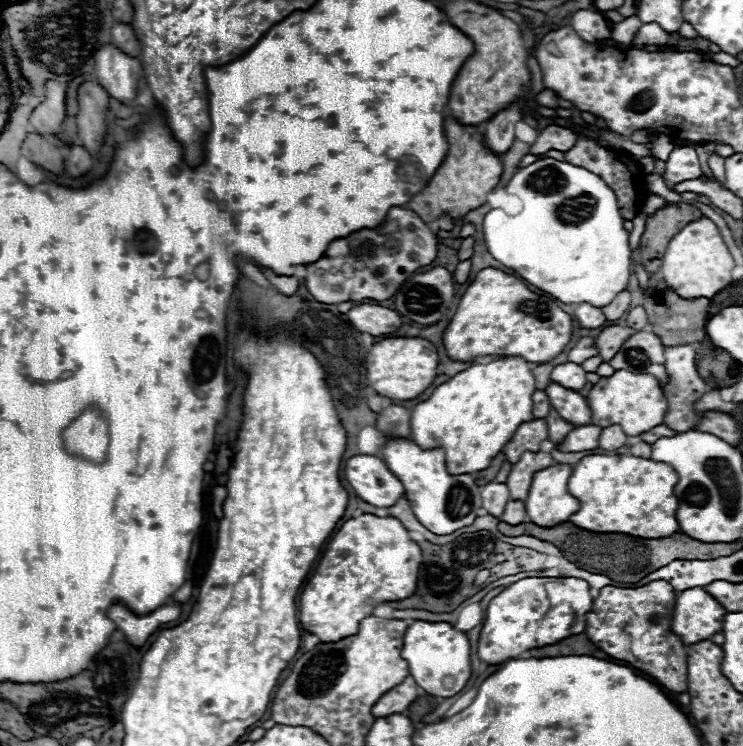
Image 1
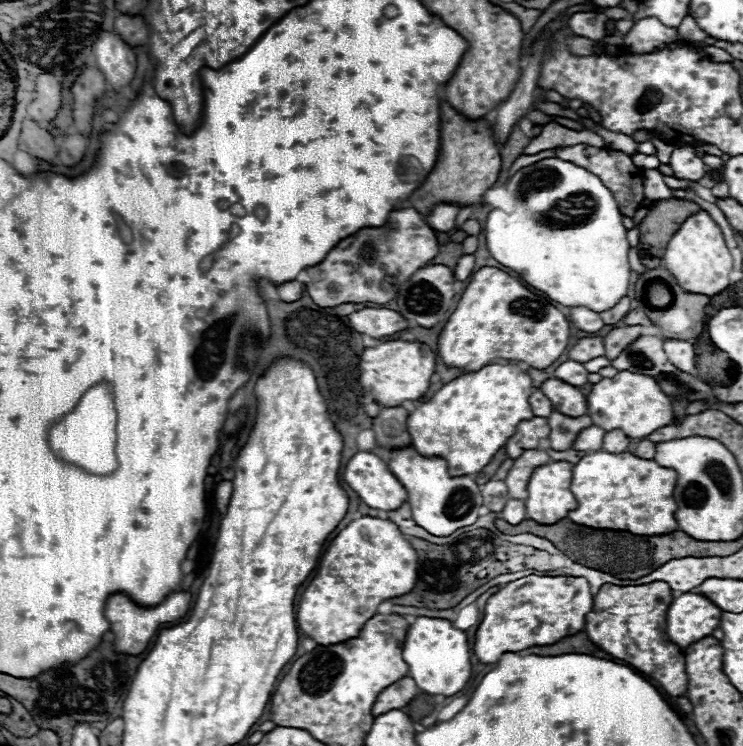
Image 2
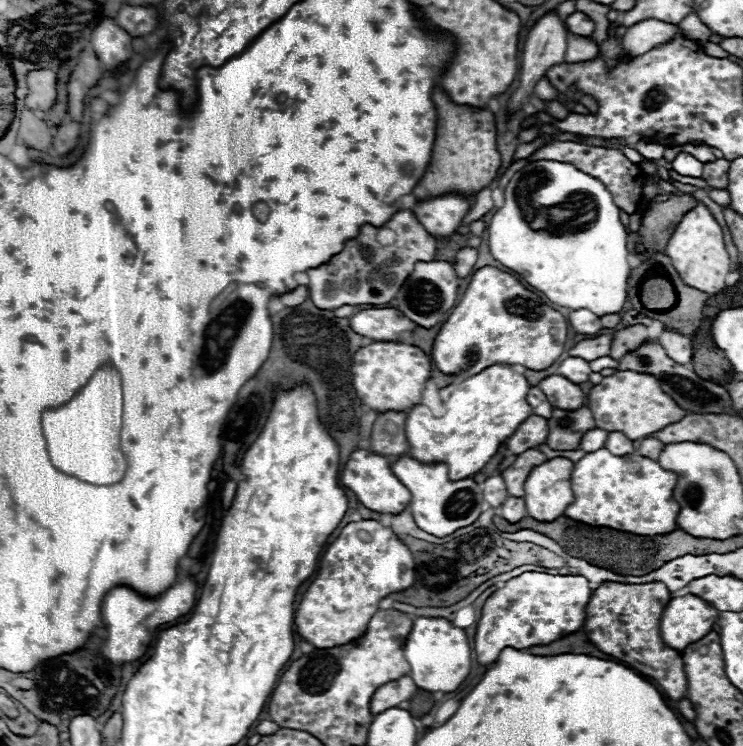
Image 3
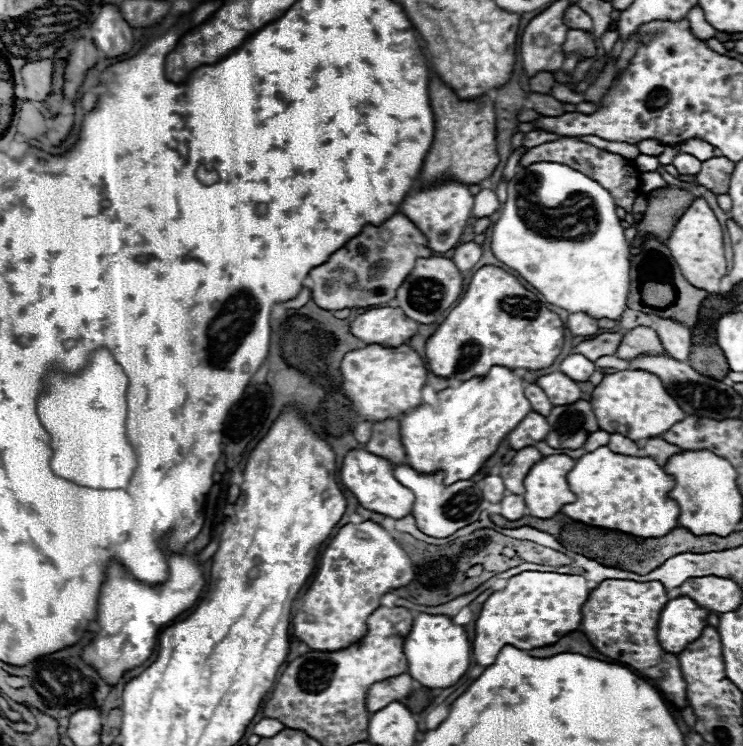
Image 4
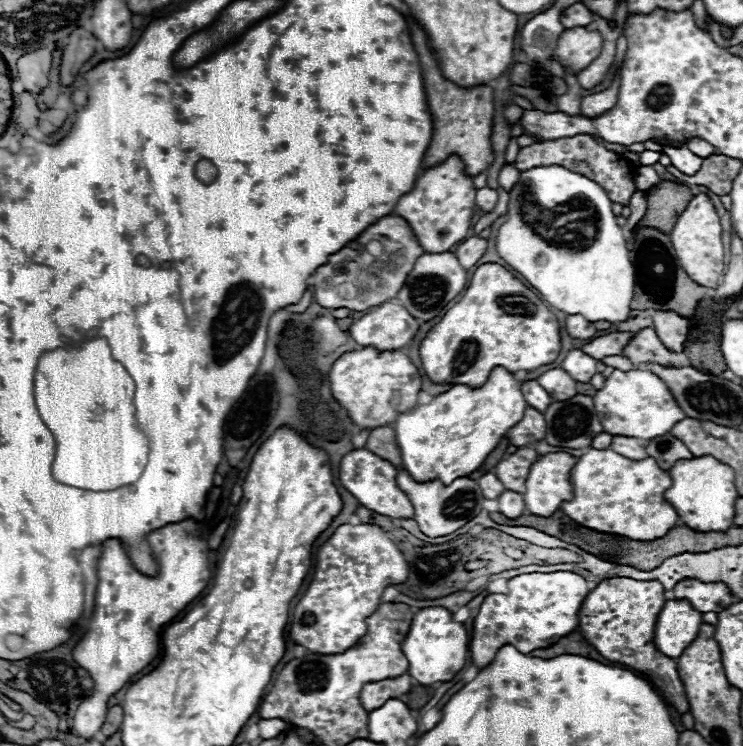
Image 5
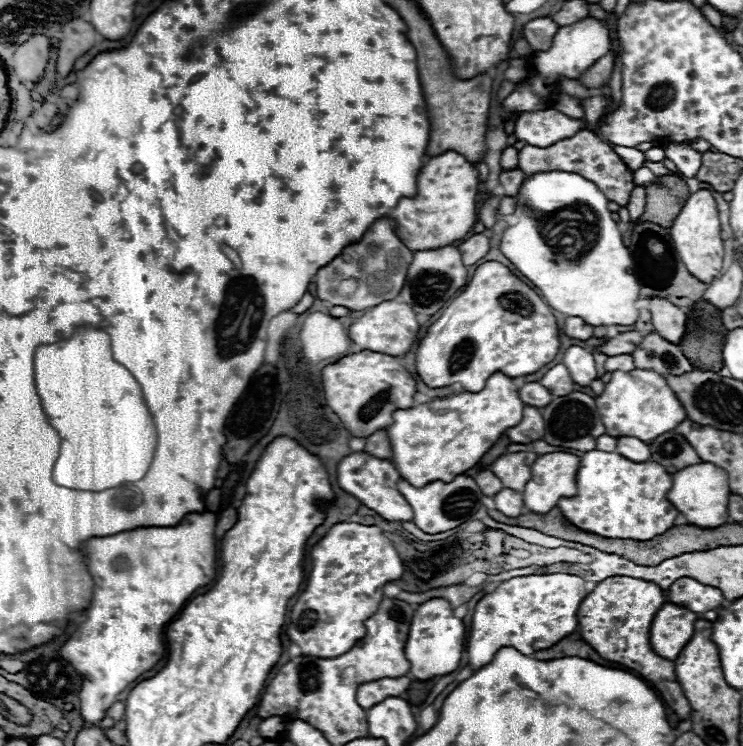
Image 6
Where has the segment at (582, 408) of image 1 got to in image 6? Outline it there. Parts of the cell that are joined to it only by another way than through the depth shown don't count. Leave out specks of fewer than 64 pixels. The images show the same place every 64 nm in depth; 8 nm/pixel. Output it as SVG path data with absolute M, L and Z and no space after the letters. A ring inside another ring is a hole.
M556 364L554 368L550 368L542 378L540 384L546 390L552 390L554 396L566 396L570 392L574 392L574 380L570 378L570 372L564 364Z

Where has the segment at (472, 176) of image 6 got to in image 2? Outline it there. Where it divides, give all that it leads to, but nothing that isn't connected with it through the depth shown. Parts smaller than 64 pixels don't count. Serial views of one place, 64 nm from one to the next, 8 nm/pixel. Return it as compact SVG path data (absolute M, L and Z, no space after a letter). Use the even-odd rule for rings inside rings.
M436 204L434 210L424 216L424 222L434 232L450 232L456 226L456 216L460 212L458 204Z

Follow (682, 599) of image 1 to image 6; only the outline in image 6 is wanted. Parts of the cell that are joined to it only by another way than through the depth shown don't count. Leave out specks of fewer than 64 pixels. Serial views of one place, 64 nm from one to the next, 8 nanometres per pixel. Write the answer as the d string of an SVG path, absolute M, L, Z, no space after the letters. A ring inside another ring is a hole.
M666 602L654 616L650 626L650 646L652 650L666 658L676 660L682 648L694 634L694 620L698 614Z

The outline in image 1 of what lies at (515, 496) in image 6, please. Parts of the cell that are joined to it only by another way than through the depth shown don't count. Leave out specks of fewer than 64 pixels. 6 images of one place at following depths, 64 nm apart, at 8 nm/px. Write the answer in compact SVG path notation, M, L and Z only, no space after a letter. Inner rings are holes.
M510 500L510 502L506 504L506 508L504 508L500 520L502 520L502 522L508 522L508 524L512 524L512 526L524 522L524 520L526 520L524 502L520 502L520 500Z

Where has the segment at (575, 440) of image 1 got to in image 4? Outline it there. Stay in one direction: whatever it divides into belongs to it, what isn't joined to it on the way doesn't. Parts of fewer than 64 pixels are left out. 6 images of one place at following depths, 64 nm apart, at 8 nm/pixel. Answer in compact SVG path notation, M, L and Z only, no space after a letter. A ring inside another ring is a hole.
M598 430L598 432L588 434L588 440L586 440L586 446L584 446L584 448L586 448L586 450L596 450L596 448L600 448L600 446L606 446L608 440L610 440L610 434L604 432L604 430Z

